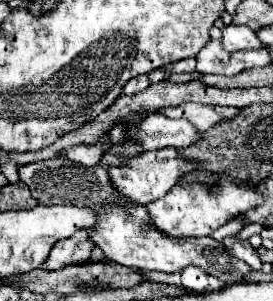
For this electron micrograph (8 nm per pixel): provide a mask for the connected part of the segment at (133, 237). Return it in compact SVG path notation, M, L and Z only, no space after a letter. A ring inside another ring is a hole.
M52 158L46 162L26 164L18 168L20 180L30 188L32 196L40 204L78 204L82 208L94 208L100 216L98 224L92 228L92 240L100 244L102 252L110 262L132 266L146 272L182 272L186 266L200 266L206 274L234 284L244 282L246 274L252 270L244 260L238 260L224 248L222 242L214 238L196 238L196 240L168 240L162 236L152 224L148 210L144 206L134 206L122 196L118 196L108 180L108 172L104 168L82 168L78 164L70 164L62 158Z

